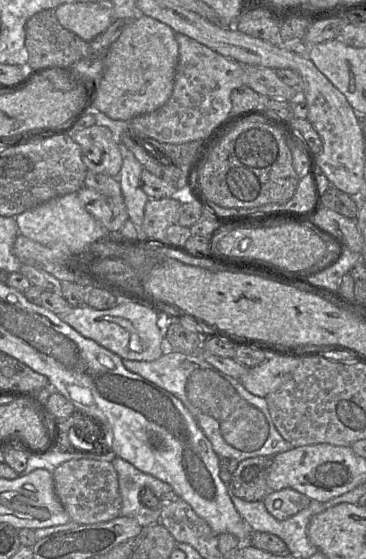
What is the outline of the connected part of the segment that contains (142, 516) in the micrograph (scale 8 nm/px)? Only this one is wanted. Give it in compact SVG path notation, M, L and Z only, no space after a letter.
M116 456L114 458L112 464L118 475L119 491L122 499L120 516L134 518L142 528L159 522L162 503L160 503L160 506L156 509L149 508L148 506L144 505L140 500L141 491L143 489L149 489L149 491L153 493L155 497L160 498L162 494L171 491L172 487L168 483L161 481L152 475L140 471L131 463L122 459L119 456Z

